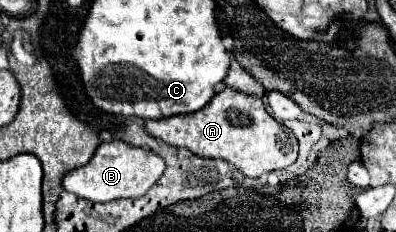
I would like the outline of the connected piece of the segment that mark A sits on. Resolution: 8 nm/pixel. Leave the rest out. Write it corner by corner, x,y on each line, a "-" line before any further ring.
229,86
197,112
169,116
165,120
145,120
145,130
165,144
183,146
197,156
221,158
249,178
259,178
261,174
291,166
299,150
295,134
267,114
259,96
237,92

